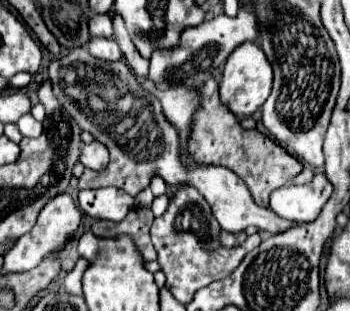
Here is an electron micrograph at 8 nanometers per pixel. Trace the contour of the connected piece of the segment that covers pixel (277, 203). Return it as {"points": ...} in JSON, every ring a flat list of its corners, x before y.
{"points":[[322,171,304,185,284,185,270,195,270,209,294,223,314,221,332,195,332,183]]}

